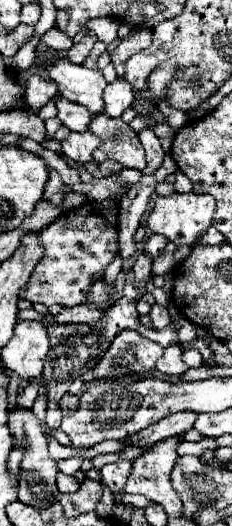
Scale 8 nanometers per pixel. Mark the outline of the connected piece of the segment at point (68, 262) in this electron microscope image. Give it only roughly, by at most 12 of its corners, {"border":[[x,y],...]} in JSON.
{"border":[[114,198],[66,210],[40,230],[44,260],[20,298],[88,302],[118,254]]}

